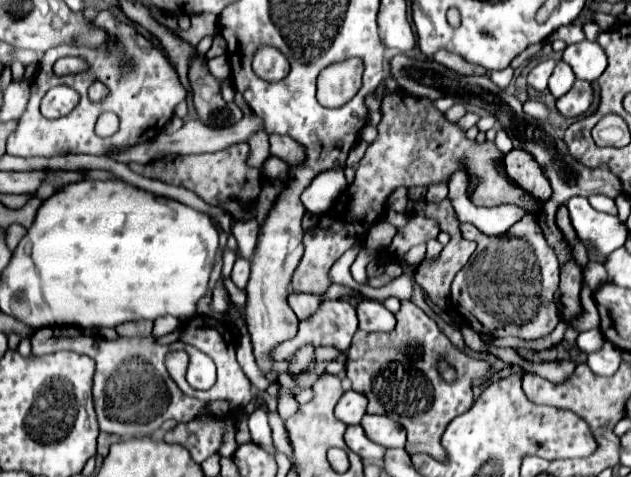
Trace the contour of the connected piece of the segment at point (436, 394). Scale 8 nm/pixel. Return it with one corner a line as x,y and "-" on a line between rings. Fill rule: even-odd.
409,300
401,302
401,310
395,318
397,326
391,332
369,334
351,344
347,350
347,378
355,392
367,396
367,414
389,416
407,430
407,454
429,454
445,460
439,444
441,432
455,416
463,414
473,404
471,382
473,378
485,376
489,364
457,350
437,324
-
439,358
445,358
457,368
457,380
453,384
447,384
439,376
435,368

